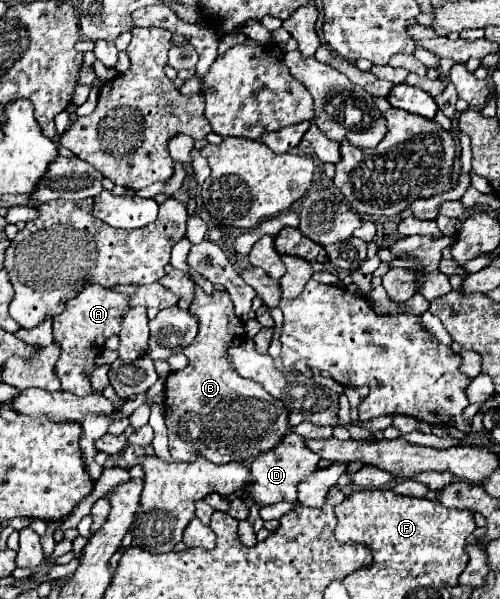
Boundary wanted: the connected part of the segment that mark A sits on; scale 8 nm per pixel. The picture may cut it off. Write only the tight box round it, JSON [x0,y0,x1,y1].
[53,285,129,395]

